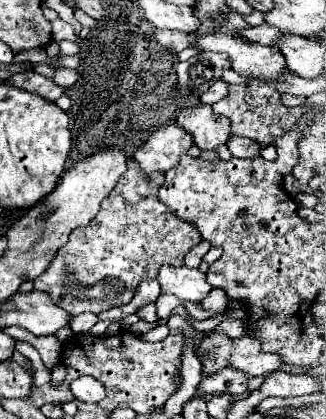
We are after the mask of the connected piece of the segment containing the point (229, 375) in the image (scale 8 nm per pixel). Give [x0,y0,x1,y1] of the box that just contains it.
[195,369,249,395]

